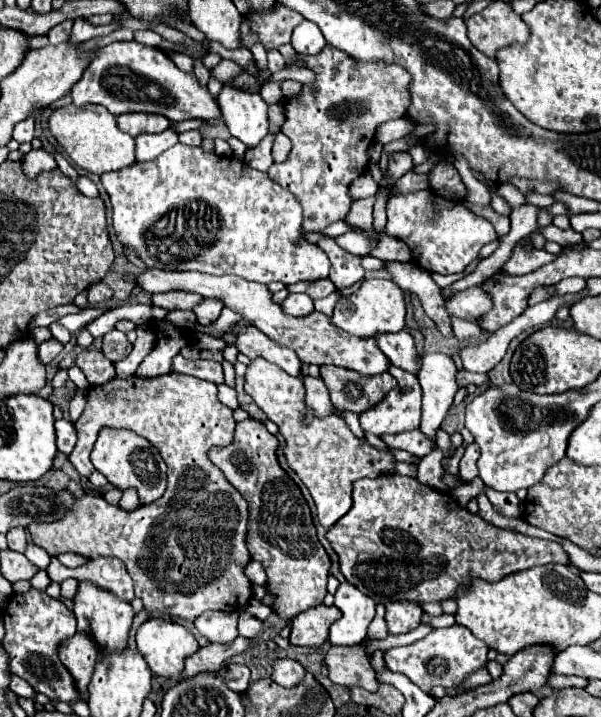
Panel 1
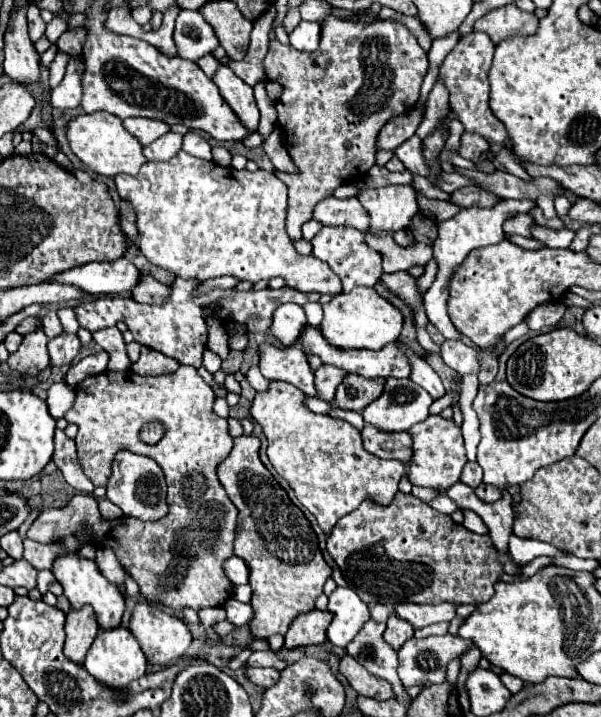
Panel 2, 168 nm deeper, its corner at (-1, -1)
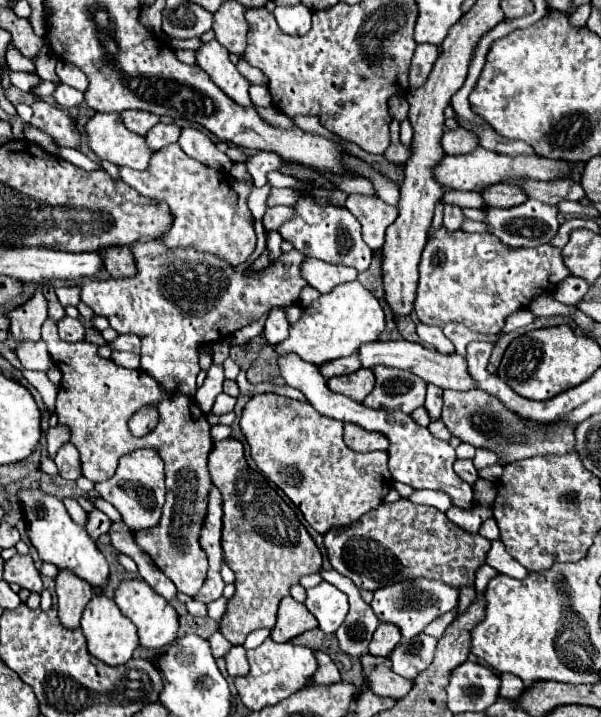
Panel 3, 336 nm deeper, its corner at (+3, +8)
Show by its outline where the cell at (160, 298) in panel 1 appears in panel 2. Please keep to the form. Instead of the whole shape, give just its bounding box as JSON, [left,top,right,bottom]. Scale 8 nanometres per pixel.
[132,275,170,305]

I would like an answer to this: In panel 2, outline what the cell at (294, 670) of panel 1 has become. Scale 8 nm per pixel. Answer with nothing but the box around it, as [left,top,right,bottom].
[246,667,280,689]

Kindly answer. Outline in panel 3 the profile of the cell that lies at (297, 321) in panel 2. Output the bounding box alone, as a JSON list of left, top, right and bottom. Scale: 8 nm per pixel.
[264,308,290,344]

